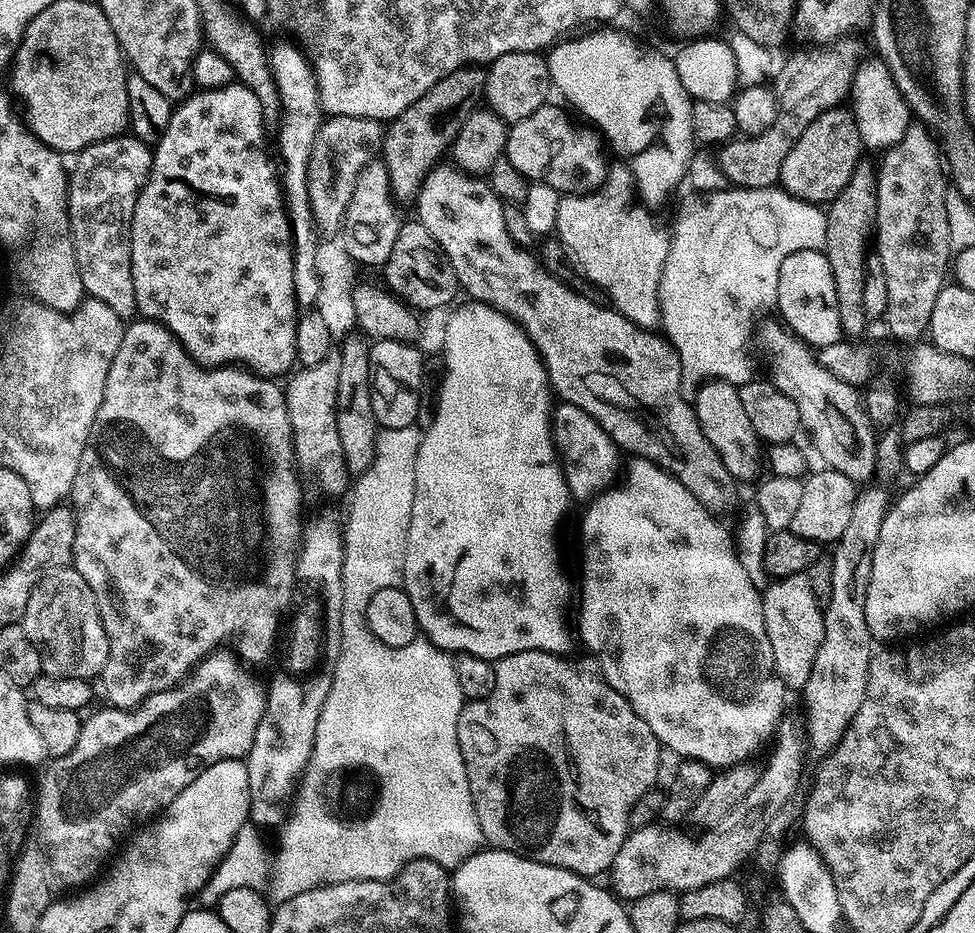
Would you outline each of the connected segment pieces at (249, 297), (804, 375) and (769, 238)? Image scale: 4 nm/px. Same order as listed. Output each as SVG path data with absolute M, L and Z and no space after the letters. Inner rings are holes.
M233 82L224 88L206 88L193 91L184 97L172 109L172 117L160 141L154 146L152 169L148 180L142 187L132 211L132 227L130 229L130 258L134 274L134 298L137 313L143 319L154 320L168 329L184 351L206 368L222 368L225 366L243 366L247 371L265 378L280 378L293 371L296 364L296 317L298 305L294 290L294 247L291 243L291 229L287 215L284 213L282 192L276 176L268 162L268 154L264 150L264 126L266 123L263 108L258 98L245 84Z
M773 320L766 321L760 328L760 344L769 352L766 376L773 387L798 408L801 429L805 433L808 431L817 454L828 463L825 465L831 471L844 474L854 482L877 475L878 436L864 413L861 393L853 385L842 382L842 378L834 378L834 374L820 364L817 353L809 345Z
M735 186L725 187L718 192L701 192L691 194L680 204L676 212L676 221L670 227L670 239L668 241L668 253L666 262L660 271L660 284L658 286L659 307L658 324L663 335L672 350L678 354L680 359L680 379L685 385L693 384L699 386L710 380L725 380L728 384L742 385L753 379L754 372L748 366L748 358L744 354L744 346L748 340L748 331L752 328L752 312L760 312L763 308L771 309L776 302L778 294L778 270L782 262L790 254L798 254L798 250L823 249L826 242L826 222L828 217L823 207L807 204L805 200L798 200L789 195L778 186L770 188L737 188Z

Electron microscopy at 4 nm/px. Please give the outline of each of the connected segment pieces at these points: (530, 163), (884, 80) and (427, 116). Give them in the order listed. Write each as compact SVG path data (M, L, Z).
M546 102L534 114L509 127L506 159L525 180L554 186L561 194L594 192L608 179L610 164L604 161L605 145L601 137L591 127L580 124L575 124L552 102Z
M879 58L861 59L855 66L850 87L850 111L860 135L861 145L865 149L880 148L887 150L897 144L908 129L910 113L908 103L902 98L890 70Z
M469 66L459 68L456 72L446 74L422 98L418 98L402 114L390 121L382 132L382 163L388 171L388 182L392 187L391 195L397 201L411 201L420 191L420 184L428 173L441 163L440 155L451 149L458 130L462 130L462 122L477 107L484 87L486 72L483 67Z

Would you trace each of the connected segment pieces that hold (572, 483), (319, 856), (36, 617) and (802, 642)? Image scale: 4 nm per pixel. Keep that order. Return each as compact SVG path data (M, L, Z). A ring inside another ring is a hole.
M557 403L552 409L551 418L552 442L556 446L556 455L560 461L560 468L564 472L569 497L573 501L595 500L601 492L606 492L613 487L621 475L620 449L616 447L610 434L606 434L606 430L602 430L602 426L598 426L598 422L594 422L594 418L590 418L590 414L586 414L586 410L578 406ZM616 475L618 475L617 480Z
M415 424L401 428L380 428L376 433L376 445L373 459L364 472L355 477L350 494L352 504L348 512L348 520L342 532L344 538L343 558L343 594L342 594L342 626L340 627L340 659L331 665L332 681L330 694L326 694L326 702L322 712L318 714L318 722L314 730L314 744L302 775L294 789L292 817L283 821L284 829L280 832L280 845L276 848L276 865L272 868L273 901L279 902L294 898L294 894L302 894L311 888L320 888L324 884L337 884L351 880L388 880L404 868L411 860L433 860L441 864L445 870L455 870L462 862L466 862L481 851L484 835L478 826L474 814L474 802L470 798L470 782L466 778L466 766L462 762L462 754L458 746L458 718L466 703L462 689L458 687L458 674L454 674L454 659L443 651L438 654L402 654L398 650L389 650L385 644L378 642L368 629L366 608L378 591L399 588L403 585L405 550L408 546L408 530L410 510L413 504L414 462L416 452L420 449L421 429Z
M56 566L45 572L32 588L22 619L26 638L34 642L40 655L40 666L44 674L58 678L80 678L91 681L103 672L108 657L108 639L106 630L102 626L100 607L94 590L90 590L86 578L82 578L82 574L78 574L74 566L60 567Z
M807 575L781 576L762 592L762 618L766 626L766 638L770 638L770 650L774 654L776 677L785 689L803 690L810 676L814 658L818 658L818 646L824 633L824 610L810 590Z

